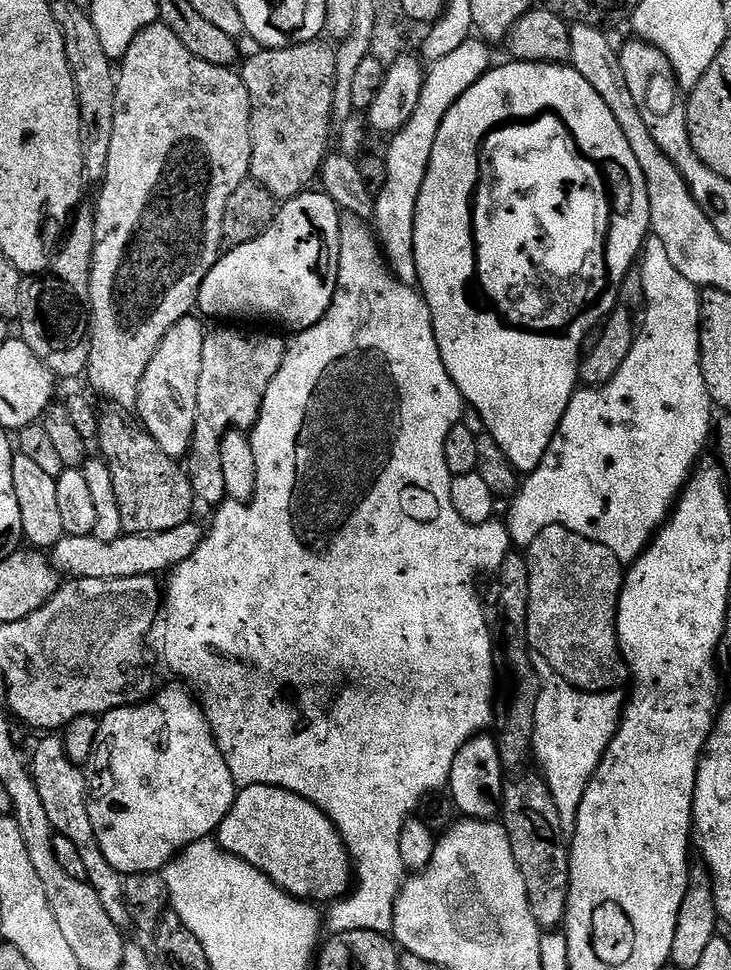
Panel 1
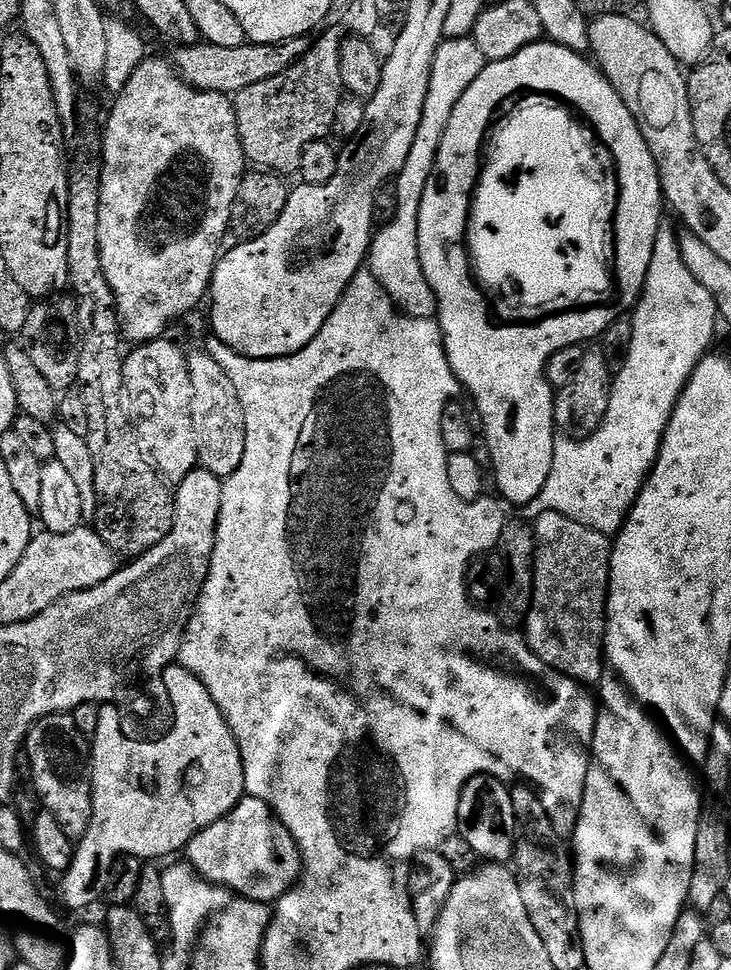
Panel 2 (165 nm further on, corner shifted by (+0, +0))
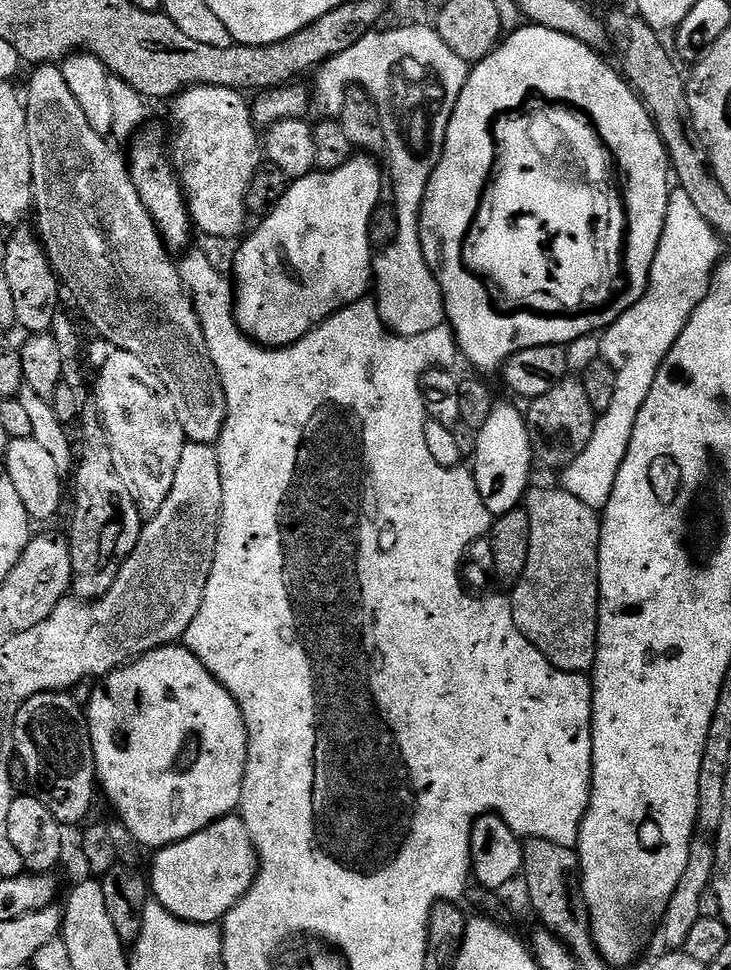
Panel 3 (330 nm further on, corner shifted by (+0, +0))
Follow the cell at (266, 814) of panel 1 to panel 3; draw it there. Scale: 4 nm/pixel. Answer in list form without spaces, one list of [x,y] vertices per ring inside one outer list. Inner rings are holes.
[[[239,815],[223,816],[198,834],[159,849],[152,860],[151,895],[170,914],[195,924],[216,924],[256,881],[256,848]]]

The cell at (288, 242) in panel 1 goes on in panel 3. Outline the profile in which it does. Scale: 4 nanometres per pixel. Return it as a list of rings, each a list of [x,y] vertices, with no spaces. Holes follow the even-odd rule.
[[[356,154],[352,159],[347,160],[342,166],[338,166],[333,172],[312,171],[309,176],[301,176],[293,179],[288,185],[288,192],[276,203],[275,208],[263,217],[264,220],[256,229],[243,237],[240,249],[236,252],[236,276],[234,275],[234,303],[236,305],[236,320],[240,323],[240,328],[246,335],[251,336],[257,344],[266,348],[286,348],[290,344],[296,344],[307,332],[312,332],[322,323],[328,320],[345,308],[347,304],[352,304],[369,291],[372,280],[372,265],[374,263],[374,249],[368,237],[368,227],[370,218],[374,210],[381,203],[380,187],[385,187],[386,180],[380,177],[380,168],[375,164],[373,157],[368,154]]]

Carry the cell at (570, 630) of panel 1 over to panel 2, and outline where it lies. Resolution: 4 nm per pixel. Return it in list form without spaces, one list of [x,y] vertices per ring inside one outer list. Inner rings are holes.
[[[542,512],[534,520],[536,534],[536,565],[534,566],[534,586],[532,587],[532,605],[528,611],[528,619],[522,625],[522,635],[528,641],[529,653],[537,656],[548,668],[553,668],[553,673],[569,680],[577,680],[579,684],[593,686],[606,672],[606,657],[604,655],[604,635],[608,625],[608,583],[610,582],[610,558],[612,557],[612,540],[594,530],[590,526],[582,526],[582,522],[574,522],[557,512]]]

